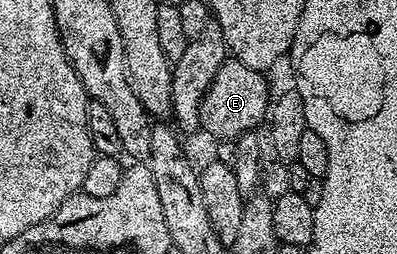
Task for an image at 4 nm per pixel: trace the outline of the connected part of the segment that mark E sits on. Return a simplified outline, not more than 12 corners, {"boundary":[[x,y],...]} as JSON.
{"boundary":[[228,57],[199,125],[237,139],[269,114],[264,71]]}

